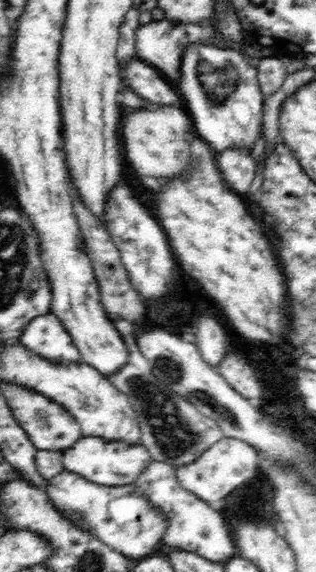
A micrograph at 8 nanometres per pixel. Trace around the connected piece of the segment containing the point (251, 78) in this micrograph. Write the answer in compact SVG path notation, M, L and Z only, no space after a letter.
M190 43L182 55L178 89L190 105L188 115L196 121L194 129L217 154L224 149L251 149L260 137L262 105L266 96L260 89L257 68L252 67L241 52L222 49L213 43Z

